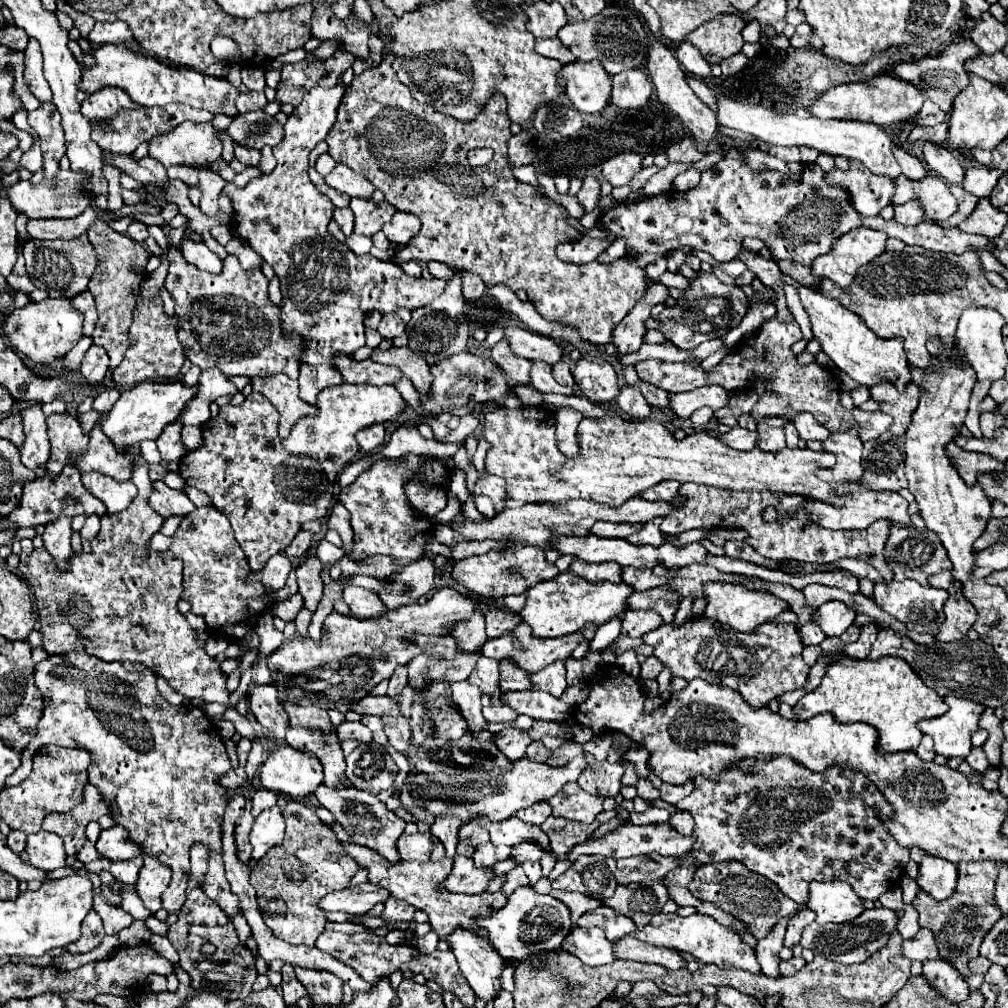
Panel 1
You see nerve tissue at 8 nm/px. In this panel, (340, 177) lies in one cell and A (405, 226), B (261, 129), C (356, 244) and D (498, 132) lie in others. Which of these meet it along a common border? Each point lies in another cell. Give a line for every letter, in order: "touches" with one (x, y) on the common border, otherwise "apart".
A: apart
B: apart
C: apart
D: touches (358, 173)

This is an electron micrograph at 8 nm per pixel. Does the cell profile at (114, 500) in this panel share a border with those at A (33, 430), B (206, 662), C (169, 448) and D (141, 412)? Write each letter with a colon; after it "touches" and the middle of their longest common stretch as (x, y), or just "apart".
A: apart
B: touches (130, 502)
C: apart
D: apart

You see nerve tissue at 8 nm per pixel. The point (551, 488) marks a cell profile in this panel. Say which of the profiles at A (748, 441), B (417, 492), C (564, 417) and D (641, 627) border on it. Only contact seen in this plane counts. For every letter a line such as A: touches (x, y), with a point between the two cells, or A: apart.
A: touches (730, 446)
B: apart
C: touches (557, 439)
D: apart

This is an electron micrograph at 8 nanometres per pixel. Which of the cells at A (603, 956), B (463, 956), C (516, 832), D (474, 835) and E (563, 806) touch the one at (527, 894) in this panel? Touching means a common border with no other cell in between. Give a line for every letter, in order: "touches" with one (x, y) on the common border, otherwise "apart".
A: touches (565, 937)
B: touches (496, 952)
C: apart
D: apart
E: apart

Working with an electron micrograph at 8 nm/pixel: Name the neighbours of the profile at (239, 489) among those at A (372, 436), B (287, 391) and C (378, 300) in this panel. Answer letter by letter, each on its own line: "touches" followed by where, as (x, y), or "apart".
A: touches (360, 430)
B: touches (267, 400)
C: touches (324, 388)

